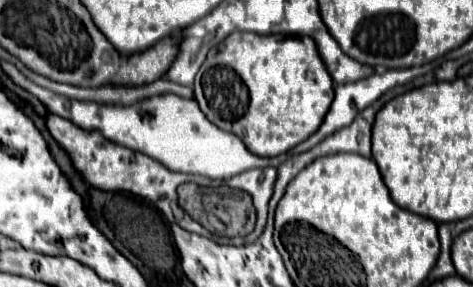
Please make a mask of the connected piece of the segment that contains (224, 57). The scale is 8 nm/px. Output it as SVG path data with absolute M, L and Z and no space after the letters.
M233 32L209 50L207 60L195 76L193 92L201 112L211 118L215 126L237 134L249 152L269 158L295 148L321 126L333 102L333 80L309 36L261 36L255 32Z

